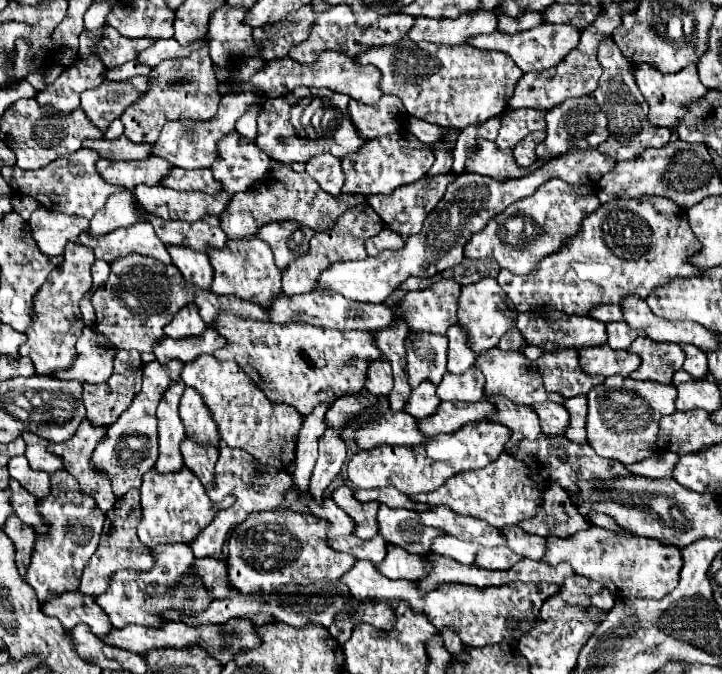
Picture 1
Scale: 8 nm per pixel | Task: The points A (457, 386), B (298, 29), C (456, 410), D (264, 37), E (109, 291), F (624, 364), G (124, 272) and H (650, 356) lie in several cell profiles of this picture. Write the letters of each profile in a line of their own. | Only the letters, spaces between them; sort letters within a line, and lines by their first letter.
A
B D
C
E G
F
H

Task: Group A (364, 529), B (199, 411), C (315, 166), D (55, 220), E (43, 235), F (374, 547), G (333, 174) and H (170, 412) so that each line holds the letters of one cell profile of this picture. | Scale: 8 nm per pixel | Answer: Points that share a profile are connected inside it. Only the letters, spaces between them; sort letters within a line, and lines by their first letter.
A
B
C G
D E
F
H

